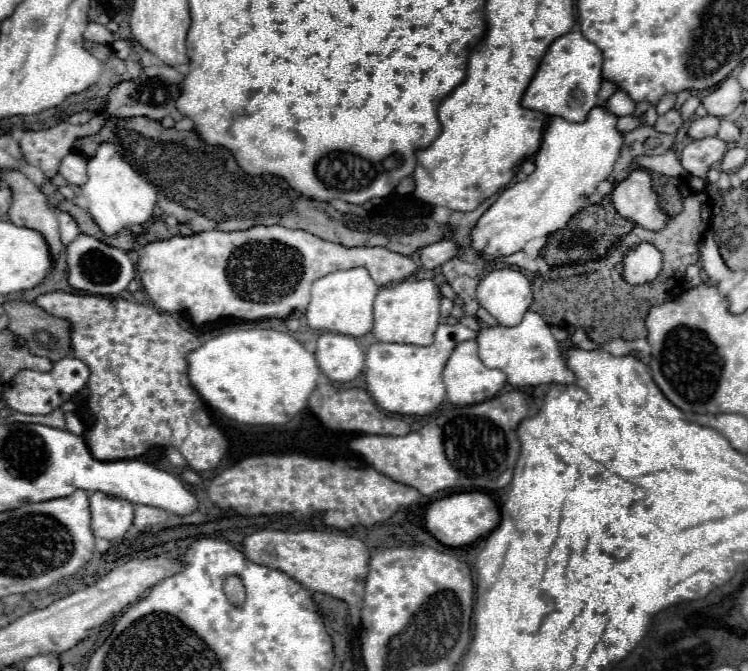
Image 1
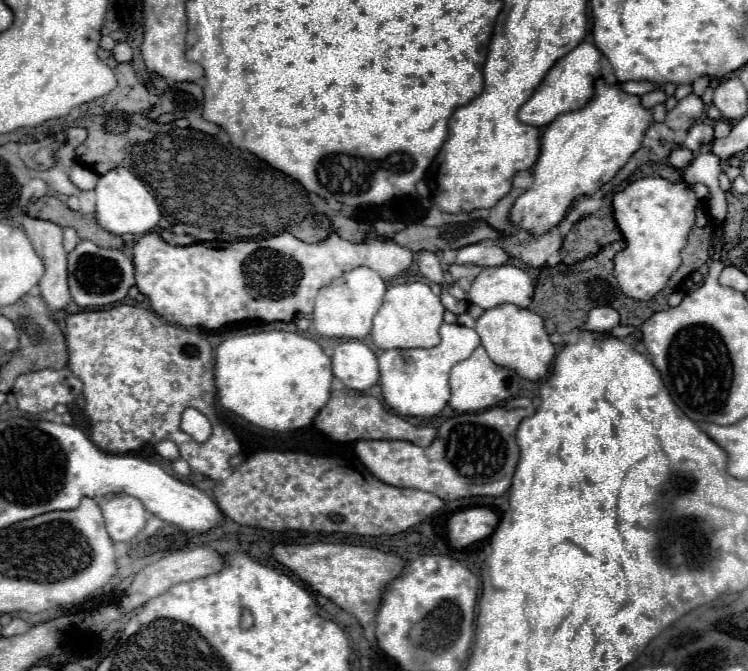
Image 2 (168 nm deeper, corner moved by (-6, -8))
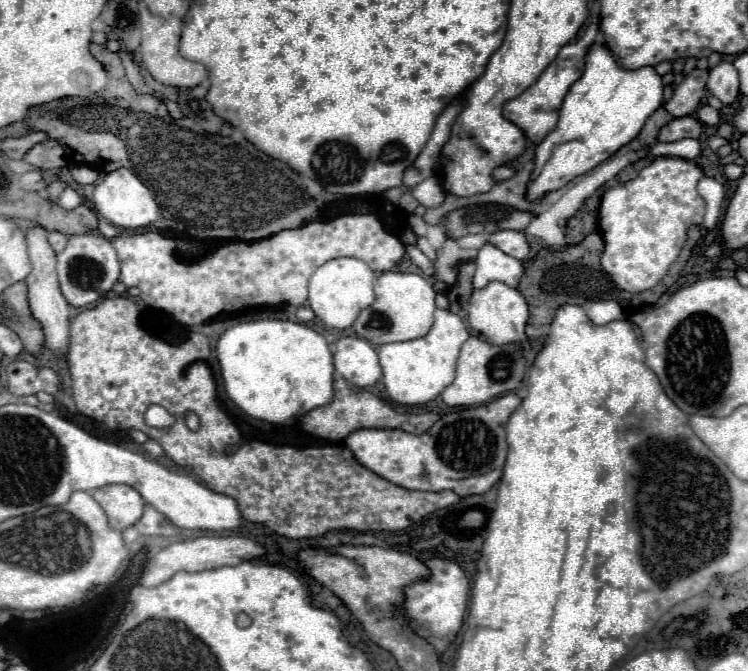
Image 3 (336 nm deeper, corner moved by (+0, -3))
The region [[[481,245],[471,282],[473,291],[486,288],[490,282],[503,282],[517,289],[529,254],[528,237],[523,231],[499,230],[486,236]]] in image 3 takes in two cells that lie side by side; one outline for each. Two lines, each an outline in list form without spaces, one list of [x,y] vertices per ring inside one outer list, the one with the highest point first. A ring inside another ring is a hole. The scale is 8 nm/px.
[[[499,230],[498,233],[486,236],[483,242],[496,246],[503,254],[517,260],[524,261],[529,254],[529,239],[523,231]]]
[[[482,242],[478,246],[475,273],[471,282],[473,291],[482,290],[490,282],[503,282],[517,289],[524,273],[525,262],[503,254],[494,245]]]

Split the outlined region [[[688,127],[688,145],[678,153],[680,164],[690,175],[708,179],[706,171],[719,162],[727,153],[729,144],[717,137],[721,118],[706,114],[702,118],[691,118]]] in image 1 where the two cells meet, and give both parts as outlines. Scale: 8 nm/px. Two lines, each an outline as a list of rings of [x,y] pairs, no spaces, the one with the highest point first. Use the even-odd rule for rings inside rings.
[[[706,114],[702,118],[691,118],[690,127],[688,127],[688,139],[699,140],[706,137],[717,136],[721,123],[721,118]]]
[[[717,136],[706,137],[706,139],[688,139],[688,145],[678,153],[680,164],[690,175],[697,175],[708,179],[706,171],[714,165],[718,167],[719,162],[727,153],[729,144]]]

